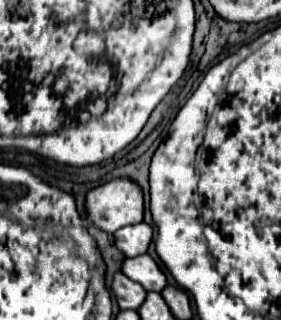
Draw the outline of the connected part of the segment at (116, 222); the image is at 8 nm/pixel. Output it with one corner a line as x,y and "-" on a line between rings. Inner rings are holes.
113,179
87,193
85,209
87,209
89,221
97,229
101,229
105,233
115,233
117,229
121,229
125,225
135,225
135,223
143,221
143,193
141,193
139,185
133,183
131,179

